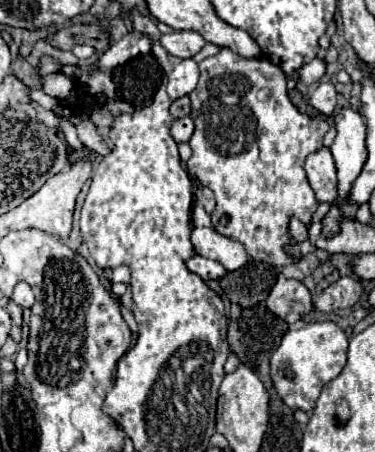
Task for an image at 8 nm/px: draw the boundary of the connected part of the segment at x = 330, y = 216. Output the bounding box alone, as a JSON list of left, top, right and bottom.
[323,203,343,235]

